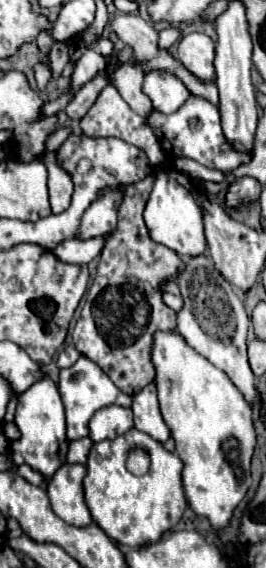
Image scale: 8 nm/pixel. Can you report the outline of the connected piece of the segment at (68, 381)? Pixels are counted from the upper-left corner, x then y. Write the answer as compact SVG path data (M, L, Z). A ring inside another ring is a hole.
M81 356L73 366L63 368L61 374L61 384L59 384L59 394L63 398L63 406L65 406L65 414L67 414L67 438L69 440L77 440L87 436L87 422L93 416L93 412L97 412L103 406L109 404L119 404L123 408L131 406L131 396L127 396L125 392L121 392L111 378L95 364L91 362L87 356Z

